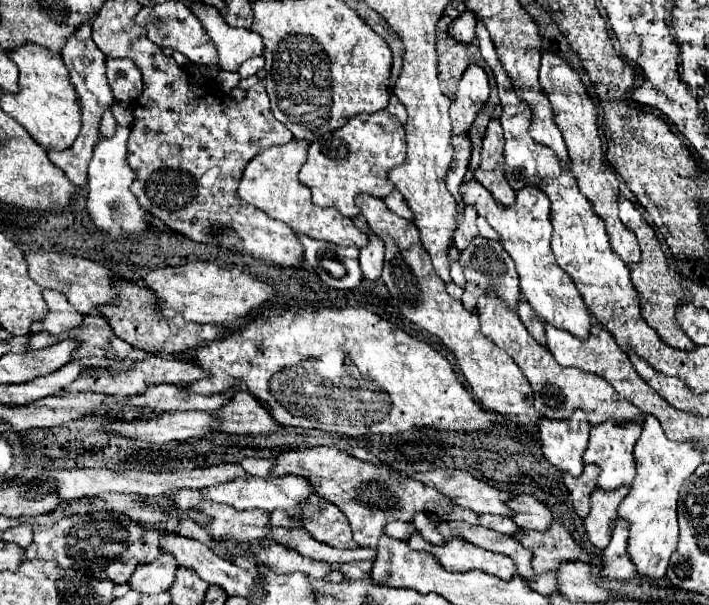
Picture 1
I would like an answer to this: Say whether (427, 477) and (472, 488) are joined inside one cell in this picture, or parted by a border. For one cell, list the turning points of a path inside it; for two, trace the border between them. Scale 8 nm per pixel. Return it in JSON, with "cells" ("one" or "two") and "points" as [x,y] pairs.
{"cells":"one","points":[[443,483]]}

